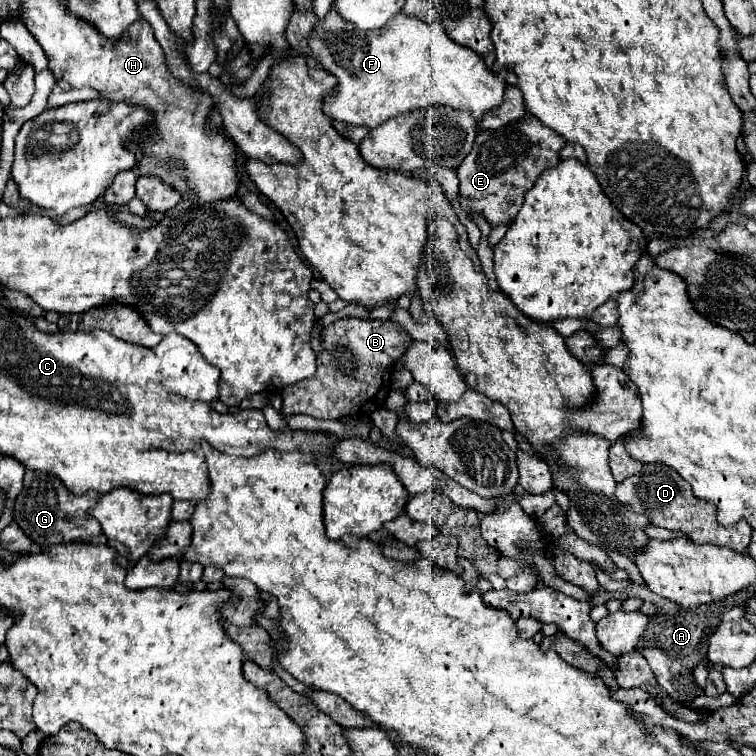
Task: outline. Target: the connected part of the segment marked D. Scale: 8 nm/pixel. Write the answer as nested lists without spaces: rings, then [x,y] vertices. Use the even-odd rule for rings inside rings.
[[[644,464],[642,472],[626,478],[616,488],[616,498],[620,504],[626,506],[626,510],[650,518],[652,526],[668,528],[668,530],[680,530],[696,544],[716,544],[726,546],[734,552],[744,552],[750,544],[752,528],[746,520],[740,520],[734,526],[720,526],[716,520],[716,508],[712,504],[706,504],[704,500],[698,500],[690,492],[690,484],[678,476],[672,468],[666,468],[662,464]]]

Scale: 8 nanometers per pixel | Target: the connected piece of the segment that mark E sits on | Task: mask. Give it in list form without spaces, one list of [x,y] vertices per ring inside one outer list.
[[[524,116],[522,120],[498,130],[478,132],[472,152],[458,166],[462,208],[466,212],[482,212],[490,226],[512,222],[522,206],[526,190],[534,186],[536,178],[550,166],[550,162],[552,166],[560,162],[558,152],[562,146],[562,136],[550,128],[544,128],[534,116]]]

